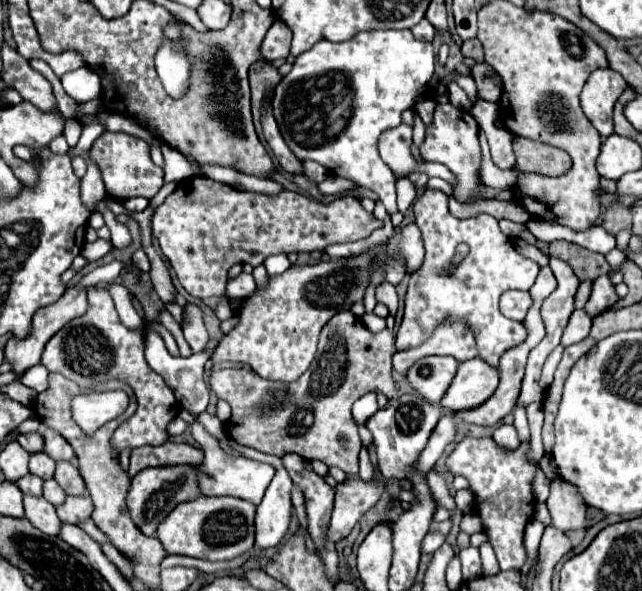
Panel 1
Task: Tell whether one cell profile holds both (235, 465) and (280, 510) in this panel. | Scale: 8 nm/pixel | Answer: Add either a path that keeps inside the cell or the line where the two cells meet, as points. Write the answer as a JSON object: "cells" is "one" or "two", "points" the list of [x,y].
{"cells":"two","points":[[241,456],[270,464],[276,470],[275,477],[271,480],[262,502],[257,505]]}

